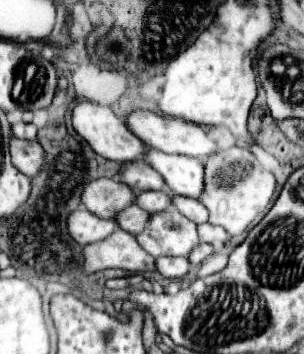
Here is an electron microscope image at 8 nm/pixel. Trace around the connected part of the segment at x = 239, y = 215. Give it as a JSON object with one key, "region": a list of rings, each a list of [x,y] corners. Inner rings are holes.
{"region":[[[240,147],[218,151],[204,161],[204,191],[200,195],[200,203],[210,211],[208,223],[224,227],[228,235],[244,233],[258,215],[264,211],[268,213],[274,205],[274,193],[274,175],[266,171],[252,153]]]}

